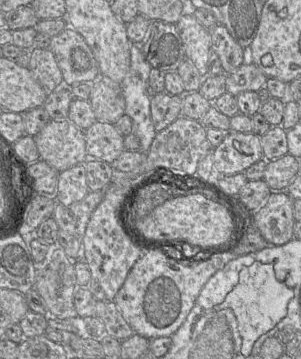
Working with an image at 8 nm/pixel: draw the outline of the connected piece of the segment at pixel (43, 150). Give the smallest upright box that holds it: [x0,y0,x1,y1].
[34,118,88,172]

